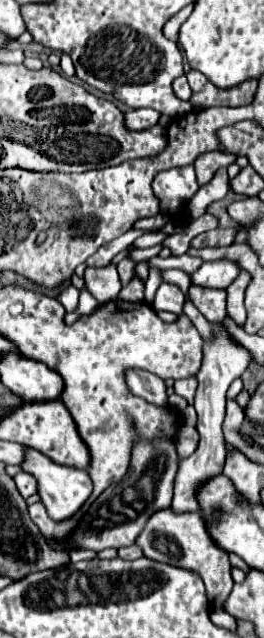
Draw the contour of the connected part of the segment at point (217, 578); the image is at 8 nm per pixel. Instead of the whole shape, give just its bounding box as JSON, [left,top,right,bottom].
[135,508,233,606]

